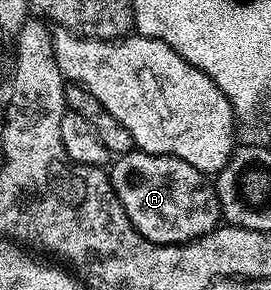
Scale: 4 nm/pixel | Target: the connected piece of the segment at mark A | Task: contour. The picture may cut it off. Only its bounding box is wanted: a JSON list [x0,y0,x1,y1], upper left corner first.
[109,151,223,245]

